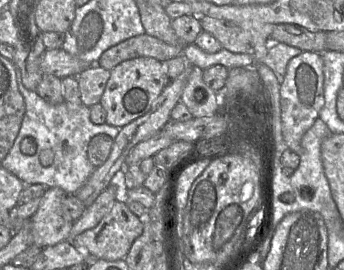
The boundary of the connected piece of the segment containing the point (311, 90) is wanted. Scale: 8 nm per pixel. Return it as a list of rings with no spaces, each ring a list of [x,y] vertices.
[[[302,51],[289,61],[280,86],[282,135],[288,149],[299,156],[302,137],[319,118],[324,103],[324,72],[321,53]]]

